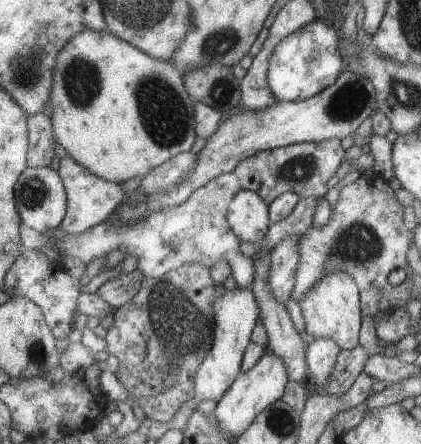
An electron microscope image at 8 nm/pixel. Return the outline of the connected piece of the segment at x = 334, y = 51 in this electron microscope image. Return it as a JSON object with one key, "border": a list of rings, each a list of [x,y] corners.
{"border":[[[320,21],[310,22],[286,36],[269,57],[268,87],[277,101],[302,101],[317,96],[340,76],[342,54],[334,28]]]}

